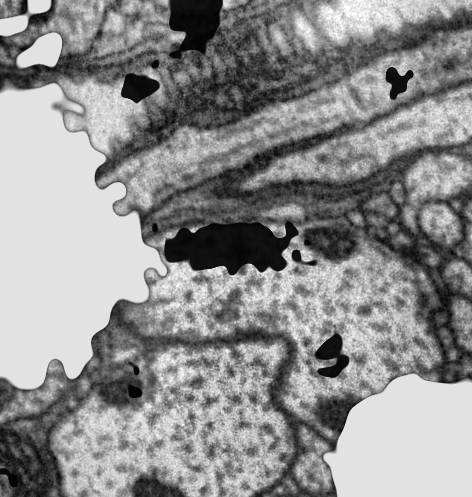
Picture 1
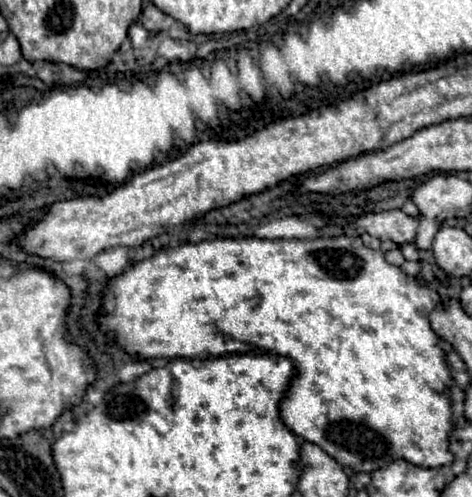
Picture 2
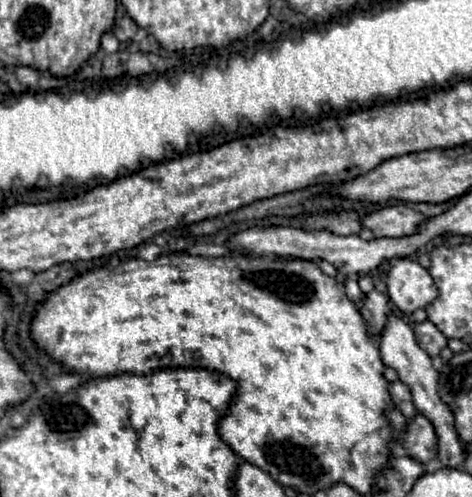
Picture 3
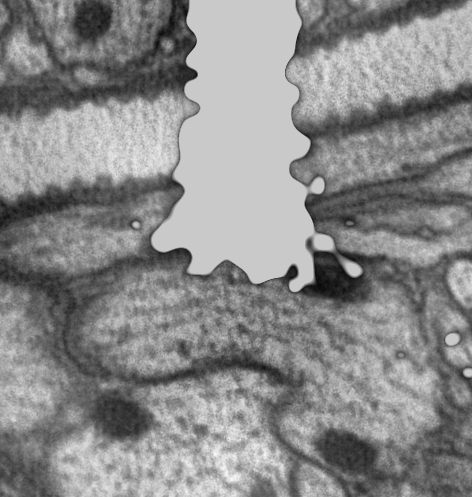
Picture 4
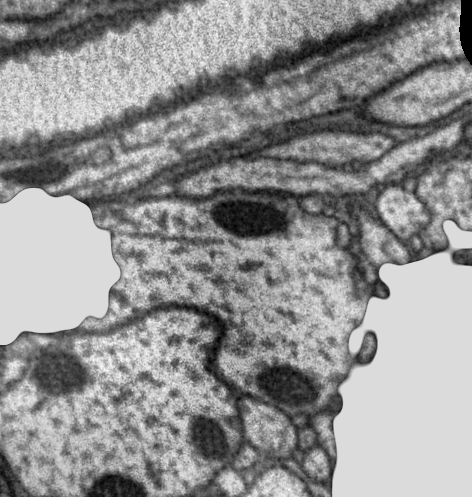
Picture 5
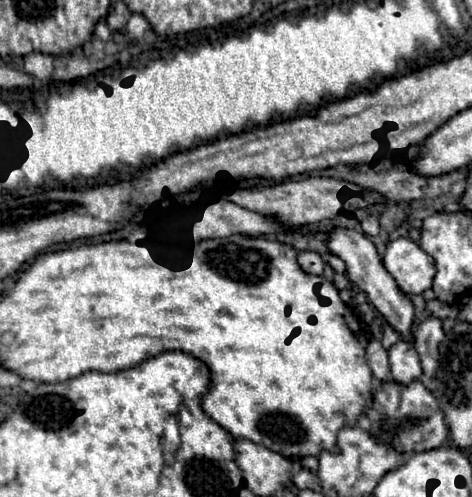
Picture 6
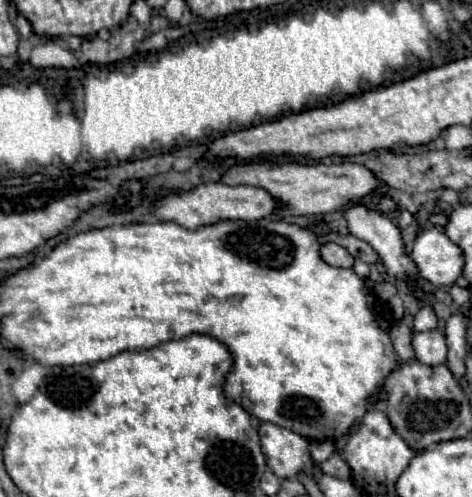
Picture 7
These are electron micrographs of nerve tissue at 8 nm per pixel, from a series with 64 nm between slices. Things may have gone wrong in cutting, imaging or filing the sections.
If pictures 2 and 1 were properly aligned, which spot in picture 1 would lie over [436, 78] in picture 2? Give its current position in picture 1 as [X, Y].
[416, 53]

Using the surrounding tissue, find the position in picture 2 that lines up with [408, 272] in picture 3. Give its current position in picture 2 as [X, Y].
[450, 239]

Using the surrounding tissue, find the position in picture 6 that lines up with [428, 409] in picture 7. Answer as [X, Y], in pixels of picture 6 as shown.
[400, 419]

